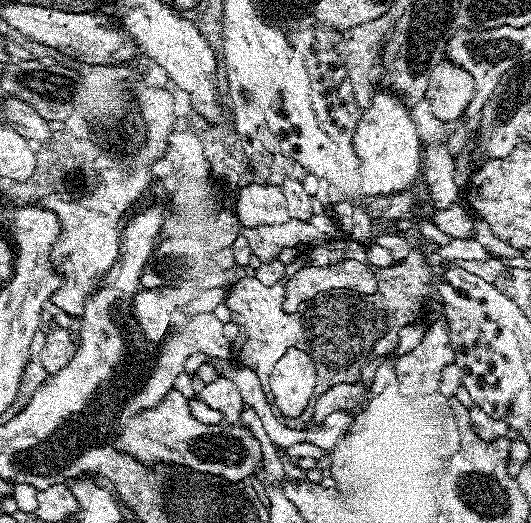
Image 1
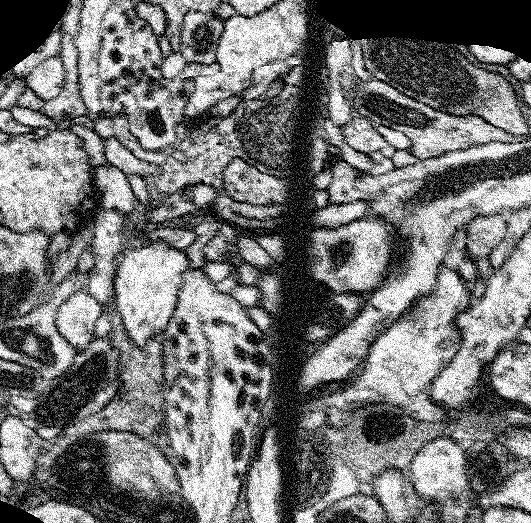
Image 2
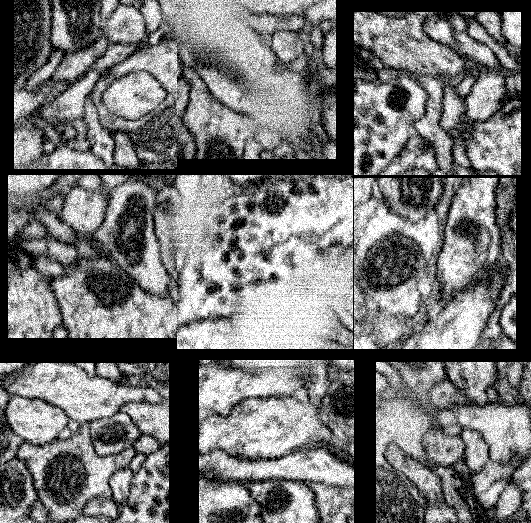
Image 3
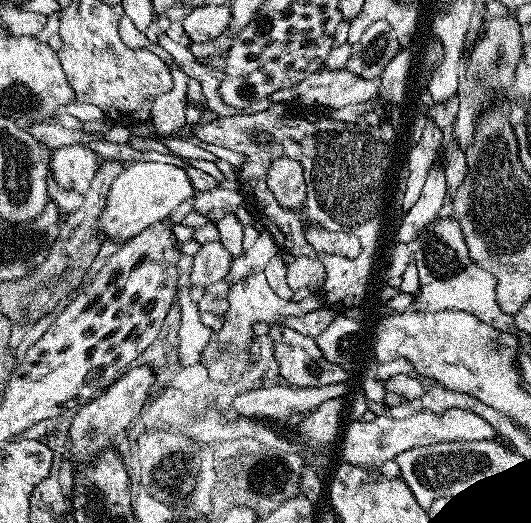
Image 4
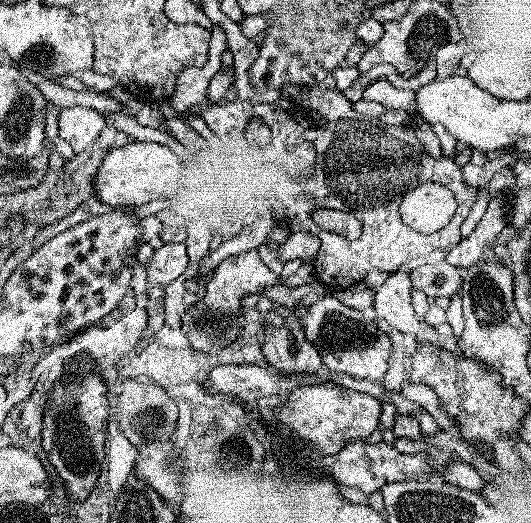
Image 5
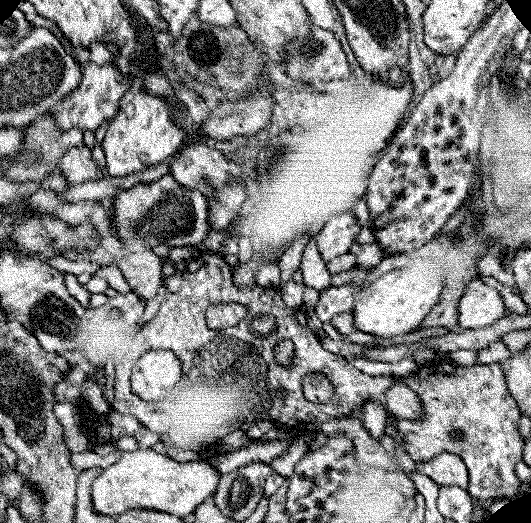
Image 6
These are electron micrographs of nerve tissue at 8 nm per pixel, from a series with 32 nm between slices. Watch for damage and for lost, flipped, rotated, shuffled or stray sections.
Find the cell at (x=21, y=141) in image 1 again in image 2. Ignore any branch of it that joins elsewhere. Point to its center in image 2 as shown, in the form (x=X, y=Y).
(x=437, y=465)

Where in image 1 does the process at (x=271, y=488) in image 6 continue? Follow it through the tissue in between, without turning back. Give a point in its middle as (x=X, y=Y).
(x=451, y=378)

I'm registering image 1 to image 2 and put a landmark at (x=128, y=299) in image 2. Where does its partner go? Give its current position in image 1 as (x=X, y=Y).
(x=402, y=135)

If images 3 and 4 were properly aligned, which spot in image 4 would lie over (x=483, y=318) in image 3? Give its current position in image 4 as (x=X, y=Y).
(x=68, y=450)

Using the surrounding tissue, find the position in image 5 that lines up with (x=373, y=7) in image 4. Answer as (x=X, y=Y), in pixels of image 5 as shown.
(x=389, y=48)

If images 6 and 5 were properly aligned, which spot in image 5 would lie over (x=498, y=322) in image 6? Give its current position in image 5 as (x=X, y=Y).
(x=73, y=104)

